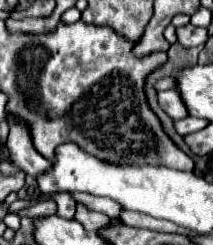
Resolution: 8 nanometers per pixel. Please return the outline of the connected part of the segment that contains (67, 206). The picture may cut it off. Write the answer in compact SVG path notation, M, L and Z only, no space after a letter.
M54 193L48 199L52 199L56 203L56 215L66 217L66 219L74 217L74 205L76 205L76 201L74 201L74 197L70 193Z

